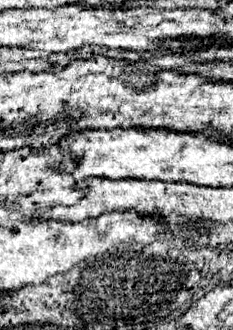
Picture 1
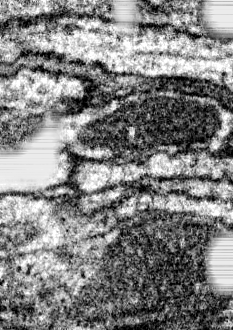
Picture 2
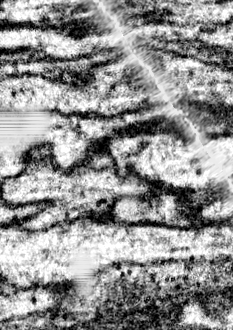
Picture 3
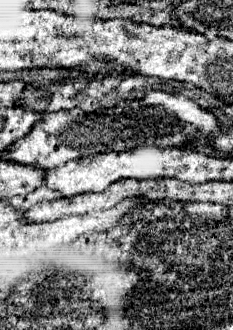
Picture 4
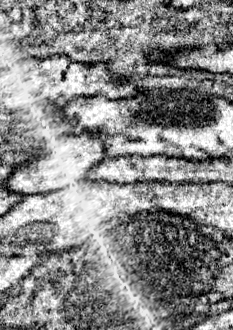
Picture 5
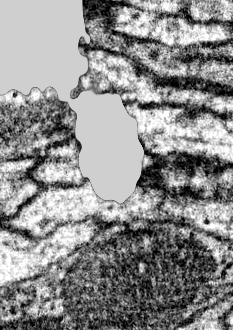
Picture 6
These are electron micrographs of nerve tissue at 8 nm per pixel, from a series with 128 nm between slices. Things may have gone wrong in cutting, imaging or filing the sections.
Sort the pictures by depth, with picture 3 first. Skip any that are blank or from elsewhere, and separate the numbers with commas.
3, 1, 6, 5, 2, 4

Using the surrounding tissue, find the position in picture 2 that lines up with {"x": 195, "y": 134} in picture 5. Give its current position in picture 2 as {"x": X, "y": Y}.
{"x": 198, "y": 140}

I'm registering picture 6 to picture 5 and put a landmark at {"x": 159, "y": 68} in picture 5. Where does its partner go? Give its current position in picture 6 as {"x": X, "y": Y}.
{"x": 162, "y": 73}

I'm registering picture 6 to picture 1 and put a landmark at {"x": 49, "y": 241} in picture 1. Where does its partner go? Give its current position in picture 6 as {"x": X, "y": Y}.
{"x": 51, "y": 240}

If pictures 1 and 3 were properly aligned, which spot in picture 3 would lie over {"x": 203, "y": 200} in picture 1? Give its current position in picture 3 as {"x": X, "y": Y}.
{"x": 205, "y": 205}

